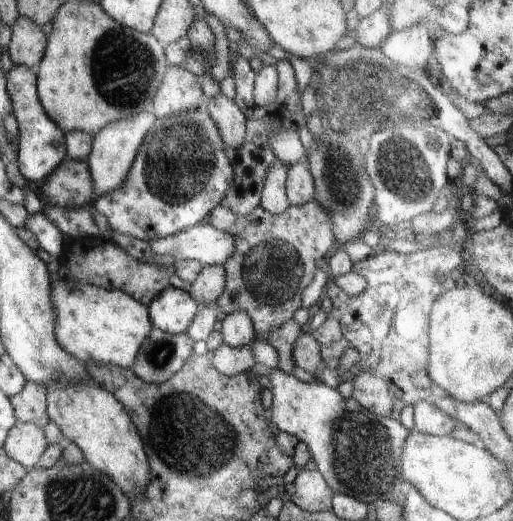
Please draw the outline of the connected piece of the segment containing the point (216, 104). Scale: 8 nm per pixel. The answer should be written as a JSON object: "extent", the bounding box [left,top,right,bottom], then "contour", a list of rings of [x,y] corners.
{"extent":[208,93,246,149],"contour":[[[220,93],[208,101],[208,113],[216,123],[225,145],[228,148],[238,149],[240,143],[244,143],[246,118],[238,109],[235,100],[228,99],[226,95]]]}

